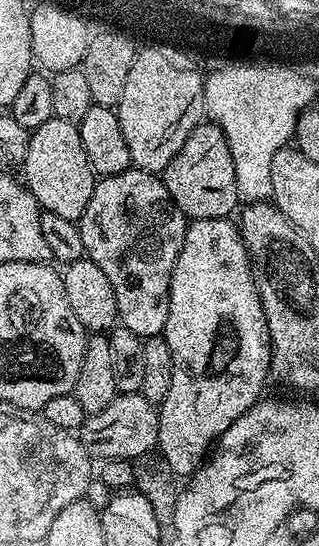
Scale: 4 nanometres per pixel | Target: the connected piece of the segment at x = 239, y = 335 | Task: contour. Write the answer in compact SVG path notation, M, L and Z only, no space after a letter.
M219 217L218 219L198 219L188 221L188 230L182 243L182 251L174 263L174 271L170 279L170 303L166 315L166 327L163 337L170 347L170 359L174 359L174 375L170 375L170 391L166 391L166 399L158 406L160 414L160 439L158 451L170 463L177 478L184 479L196 472L204 464L210 450L219 442L221 435L257 401L261 400L264 389L264 380L269 380L272 368L272 340L268 334L266 315L262 311L260 296L256 290L256 274L252 272L252 260L248 257L248 248L240 234L239 224L235 220Z

